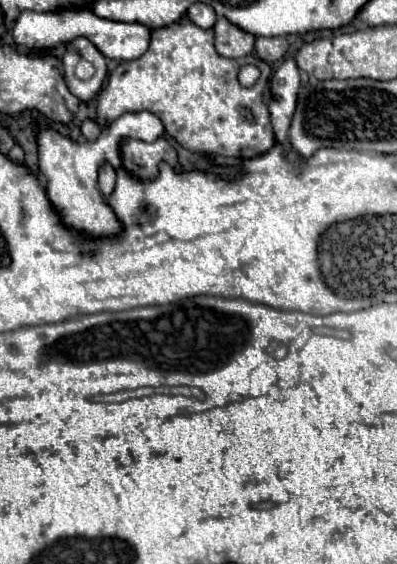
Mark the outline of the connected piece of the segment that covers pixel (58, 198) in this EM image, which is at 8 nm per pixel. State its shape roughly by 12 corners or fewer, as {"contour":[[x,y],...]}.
{"contour":[[128,112],[96,142],[38,134],[38,164],[58,218],[84,238],[118,234],[98,170],[118,168],[122,138],[164,136]]}

